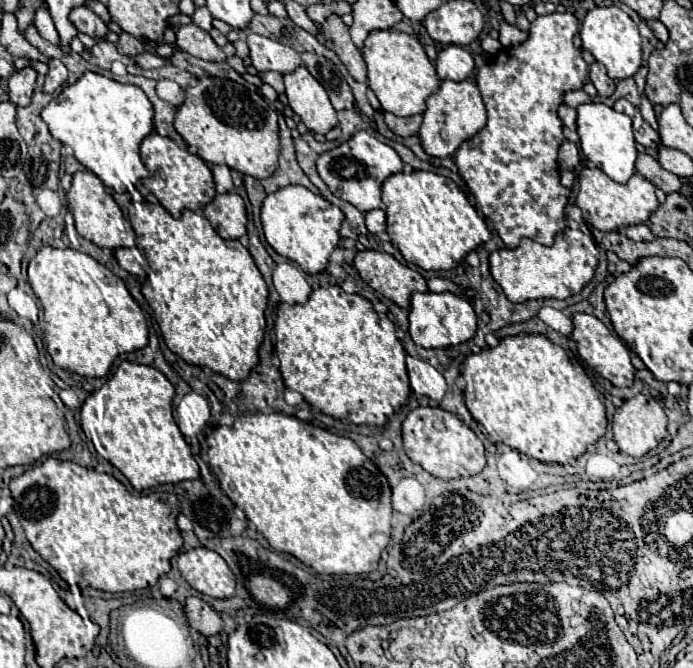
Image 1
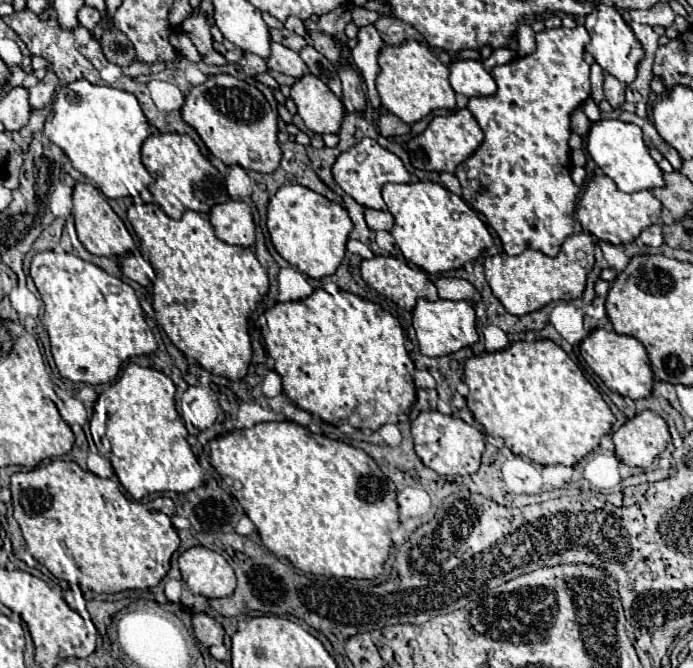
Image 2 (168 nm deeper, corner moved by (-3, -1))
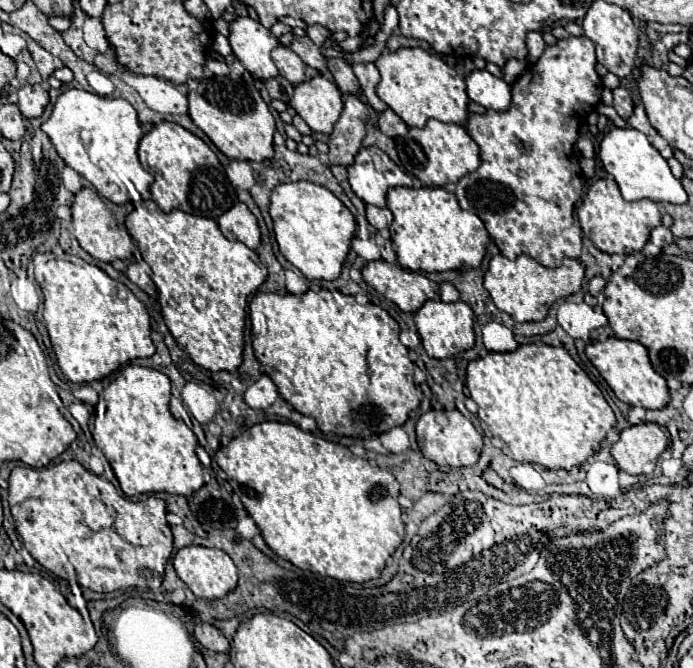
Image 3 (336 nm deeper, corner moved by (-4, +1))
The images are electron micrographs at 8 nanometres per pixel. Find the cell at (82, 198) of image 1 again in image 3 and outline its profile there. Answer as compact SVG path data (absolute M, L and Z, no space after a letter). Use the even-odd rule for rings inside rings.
M82 189L76 193L72 203L72 223L74 223L74 237L78 239L80 247L92 255L94 259L100 259L104 263L112 263L116 259L130 259L134 253L134 241L128 235L126 229L118 227L112 211L104 205L100 195L94 189Z

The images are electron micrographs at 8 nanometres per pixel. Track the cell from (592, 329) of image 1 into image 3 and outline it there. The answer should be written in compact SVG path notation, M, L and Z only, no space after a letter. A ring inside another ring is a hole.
M610 337L606 341L590 343L586 347L586 355L620 401L644 409L664 409L670 403L666 379L652 369L648 359L648 349L644 349L644 345L640 345L638 341L624 341Z

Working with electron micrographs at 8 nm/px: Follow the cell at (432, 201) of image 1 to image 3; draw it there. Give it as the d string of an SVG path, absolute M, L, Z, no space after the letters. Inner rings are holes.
M396 187L390 189L388 195L388 209L392 211L394 219L390 223L390 239L396 251L398 263L410 271L450 271L450 269L476 269L482 263L486 253L486 245L490 241L488 231L478 215L462 211L456 201L456 195L436 187Z

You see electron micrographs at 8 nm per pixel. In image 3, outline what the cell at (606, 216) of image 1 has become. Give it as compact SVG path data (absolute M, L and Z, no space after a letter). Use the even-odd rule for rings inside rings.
M612 177L598 179L590 185L580 209L578 209L578 219L582 225L584 235L604 253L608 255L630 255L640 251L648 239L650 231L660 225L660 211L654 201L634 201L628 203L620 195L620 189Z

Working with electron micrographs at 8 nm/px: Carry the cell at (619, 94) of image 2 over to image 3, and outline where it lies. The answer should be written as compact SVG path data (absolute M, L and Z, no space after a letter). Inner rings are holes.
M618 87L618 89L614 89L614 103L612 103L612 107L616 109L616 113L622 119L628 119L632 115L632 111L634 111L634 101L632 101L632 97L630 97L630 93L626 89Z

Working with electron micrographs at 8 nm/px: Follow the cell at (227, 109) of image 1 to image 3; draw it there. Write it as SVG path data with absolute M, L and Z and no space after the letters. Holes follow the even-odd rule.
M210 77L202 79L196 89L188 93L192 121L210 137L210 141L228 157L228 159L244 159L244 161L264 161L272 157L274 143L272 135L276 131L274 117L256 91L242 81L234 81L232 77Z

